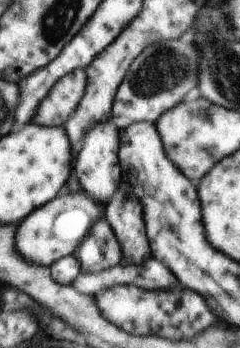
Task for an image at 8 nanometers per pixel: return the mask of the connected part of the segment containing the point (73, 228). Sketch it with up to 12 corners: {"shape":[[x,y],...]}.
{"shape":[[85,190],[61,193],[16,233],[42,267],[76,253],[106,207]]}

